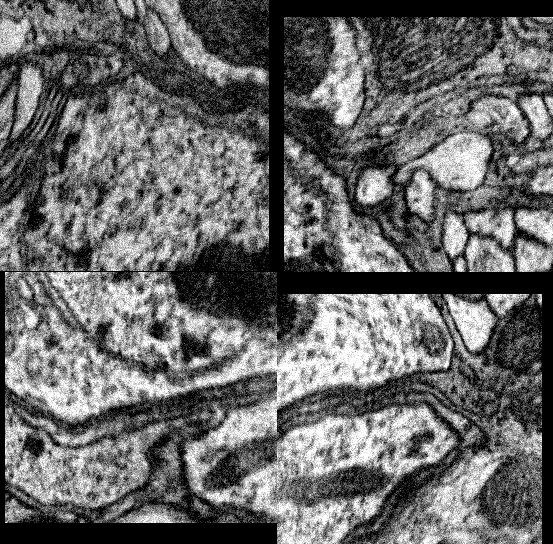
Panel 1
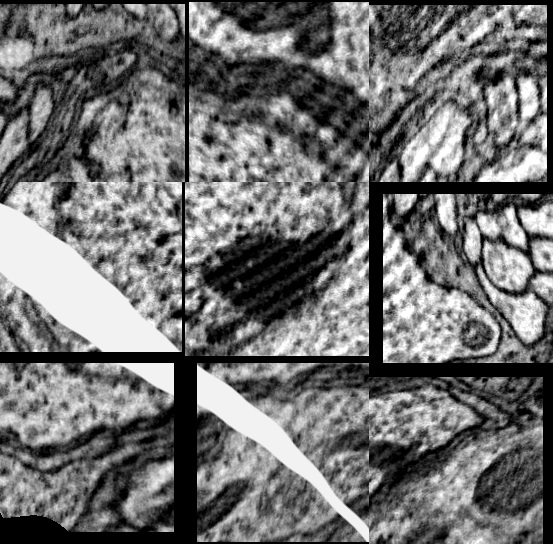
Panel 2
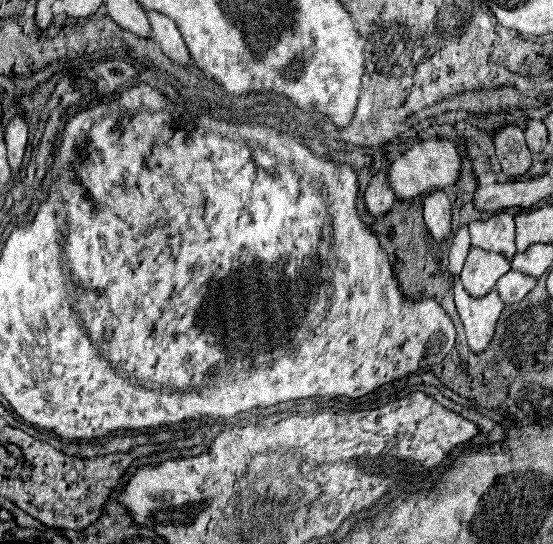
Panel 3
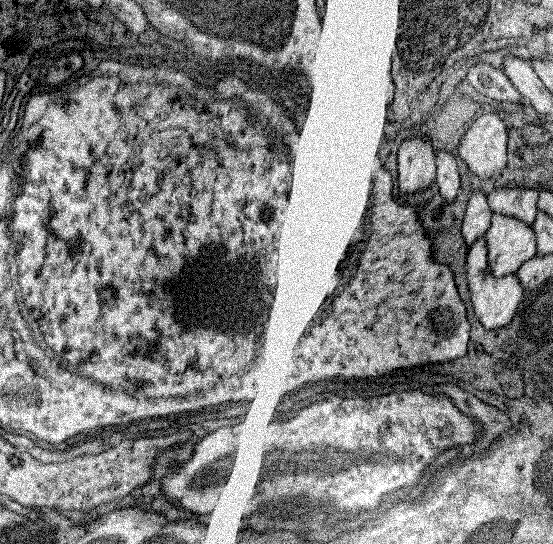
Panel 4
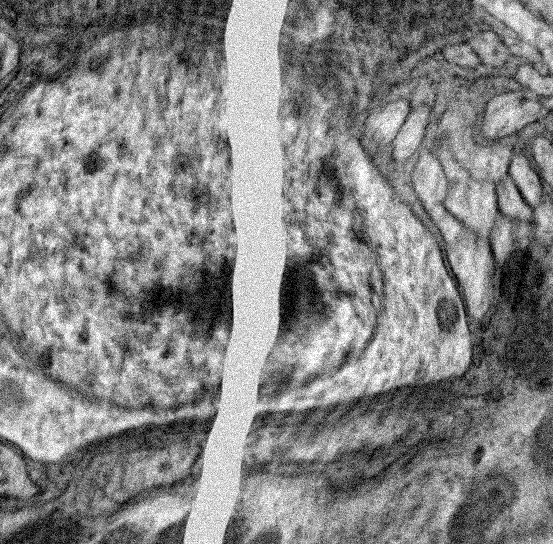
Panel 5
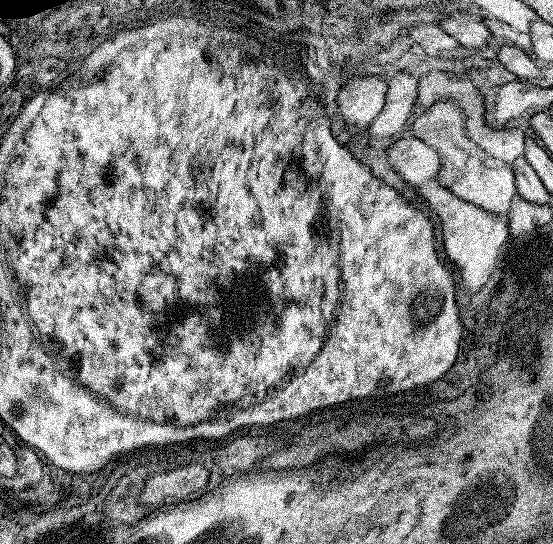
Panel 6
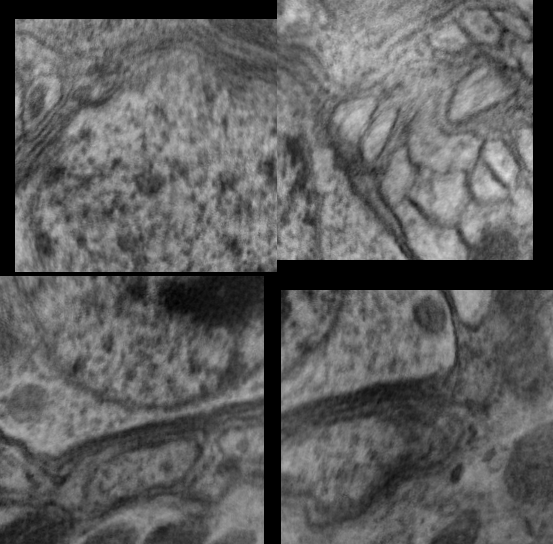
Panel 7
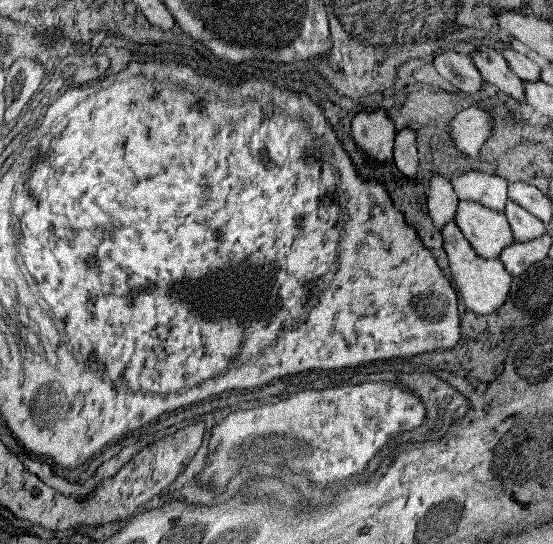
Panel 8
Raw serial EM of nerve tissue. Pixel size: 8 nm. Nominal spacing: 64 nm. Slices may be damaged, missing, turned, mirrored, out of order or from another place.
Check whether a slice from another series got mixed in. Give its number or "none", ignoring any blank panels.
none

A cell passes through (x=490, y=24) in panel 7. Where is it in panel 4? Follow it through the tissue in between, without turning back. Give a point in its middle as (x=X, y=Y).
(x=527, y=82)

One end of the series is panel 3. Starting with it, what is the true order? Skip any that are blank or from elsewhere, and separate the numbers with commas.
3, 2, 1, 4, 8, 7, 5, 6

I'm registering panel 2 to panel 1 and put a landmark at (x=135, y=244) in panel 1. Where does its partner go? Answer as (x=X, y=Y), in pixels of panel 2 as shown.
(x=171, y=217)

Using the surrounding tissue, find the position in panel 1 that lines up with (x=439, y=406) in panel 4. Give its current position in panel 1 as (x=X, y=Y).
(x=416, y=420)

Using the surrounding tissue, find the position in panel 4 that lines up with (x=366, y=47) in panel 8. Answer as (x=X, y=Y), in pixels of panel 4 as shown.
(x=415, y=62)

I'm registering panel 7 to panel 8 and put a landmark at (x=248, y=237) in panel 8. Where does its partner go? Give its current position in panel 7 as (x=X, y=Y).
(x=261, y=249)

